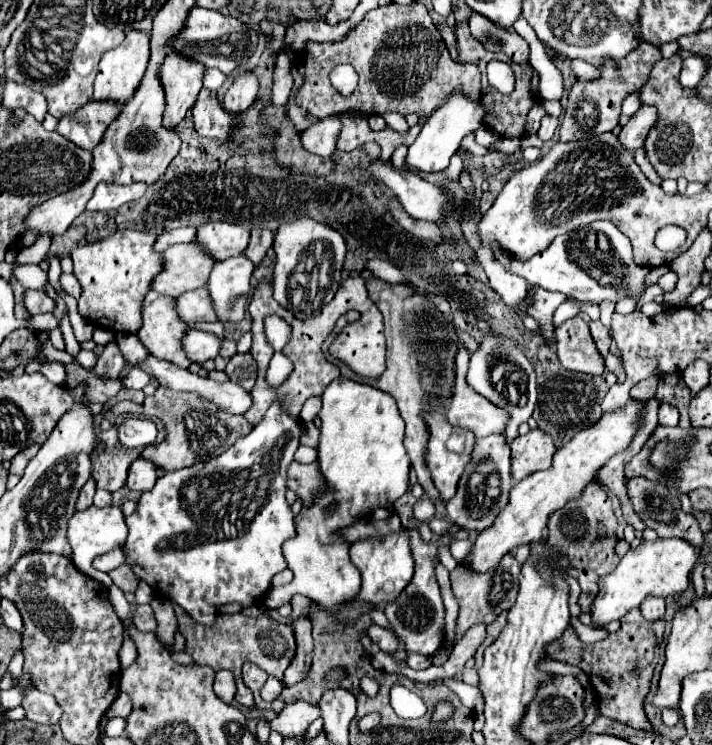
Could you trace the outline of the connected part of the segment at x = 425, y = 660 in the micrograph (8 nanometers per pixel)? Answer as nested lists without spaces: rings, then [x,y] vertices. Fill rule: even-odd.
[[[404,647],[404,651],[406,651],[406,663],[408,663],[408,667],[412,667],[412,669],[426,669],[426,667],[430,667],[432,665],[432,659],[430,657],[424,657],[424,655],[416,655],[416,653],[412,653],[412,651],[408,651],[406,647]]]

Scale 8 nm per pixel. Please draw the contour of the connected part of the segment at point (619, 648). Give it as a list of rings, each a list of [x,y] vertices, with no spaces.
[[[632,609],[620,623],[622,627],[616,633],[610,633],[608,639],[594,645],[582,643],[576,631],[568,627],[558,641],[546,645],[546,654],[556,661],[580,665],[580,669],[590,677],[590,685],[596,691],[596,703],[600,705],[602,715],[614,717],[634,729],[652,729],[644,715],[642,703],[650,689],[656,661],[660,659],[660,637],[664,637],[664,619],[648,623],[640,615],[640,609]]]

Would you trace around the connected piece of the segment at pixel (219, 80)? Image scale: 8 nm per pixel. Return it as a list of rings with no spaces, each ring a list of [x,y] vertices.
[[[206,69],[206,73],[204,73],[204,89],[218,91],[224,81],[226,81],[226,75],[220,69]]]

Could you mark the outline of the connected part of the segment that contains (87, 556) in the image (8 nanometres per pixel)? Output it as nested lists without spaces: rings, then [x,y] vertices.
[[[88,507],[86,511],[78,511],[70,523],[68,523],[68,541],[72,545],[72,551],[74,551],[74,565],[85,573],[86,575],[96,579],[99,583],[102,583],[105,587],[109,588],[113,585],[110,576],[107,573],[101,572],[92,567],[92,561],[94,557],[102,555],[102,553],[108,553],[116,547],[122,547],[126,543],[126,523],[124,523],[124,513],[120,507],[104,507],[104,509],[98,509],[98,507]]]

